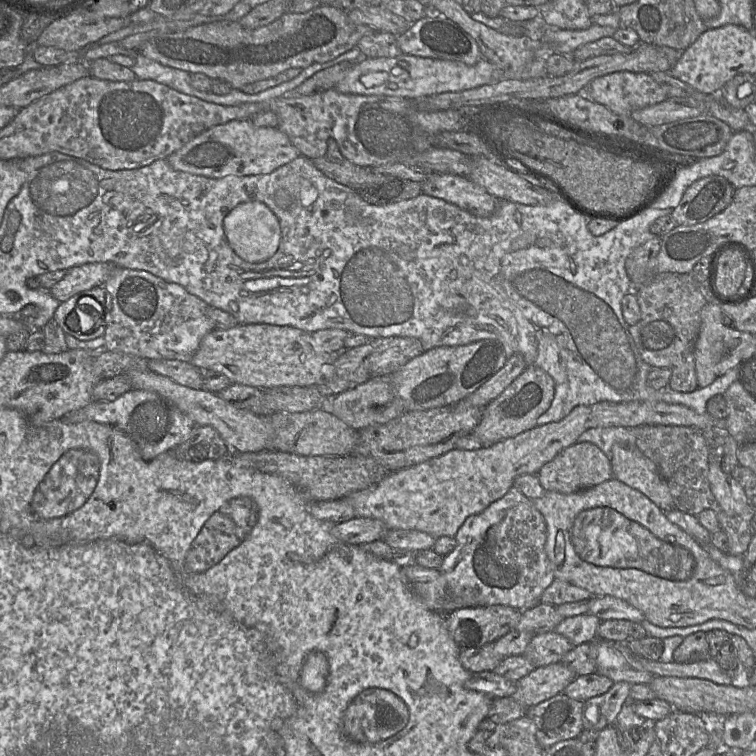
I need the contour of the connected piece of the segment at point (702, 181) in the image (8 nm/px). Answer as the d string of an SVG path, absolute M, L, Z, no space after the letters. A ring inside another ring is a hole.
M719 175L700 178L686 189L679 205L670 215L683 226L705 222L732 202L735 189Z

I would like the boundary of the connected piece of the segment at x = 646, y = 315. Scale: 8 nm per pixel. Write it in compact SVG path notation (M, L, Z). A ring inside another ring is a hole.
M660 273L646 285L632 289L640 307L640 320L629 326L629 333L642 358L651 368L669 368L668 387L677 392L698 388L694 348L699 335L701 310L707 303L700 283L689 274Z

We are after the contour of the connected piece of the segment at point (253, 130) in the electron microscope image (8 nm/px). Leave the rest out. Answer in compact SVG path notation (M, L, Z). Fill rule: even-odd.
M232 120L202 132L167 157L177 171L208 178L270 174L300 156L299 150L279 128L257 127L251 120Z

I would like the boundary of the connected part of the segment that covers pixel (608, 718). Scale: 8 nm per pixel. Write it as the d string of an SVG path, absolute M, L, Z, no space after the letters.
M617 682L606 693L583 702L583 729L601 731L613 726L622 706L630 701L630 689L630 683Z

